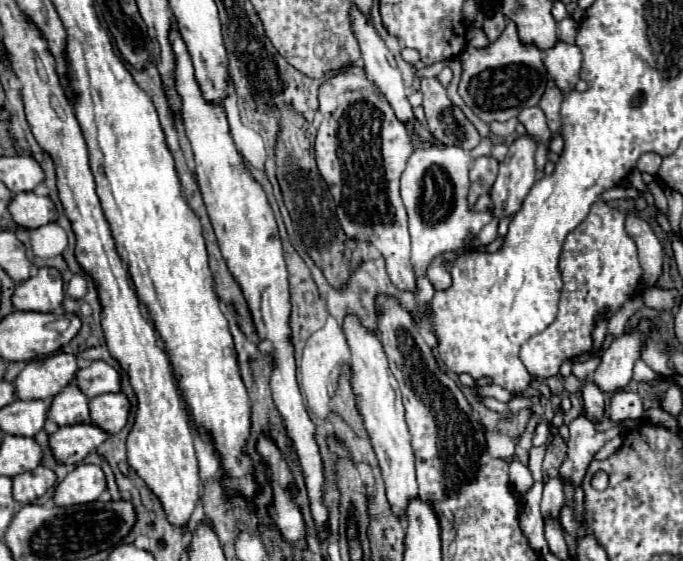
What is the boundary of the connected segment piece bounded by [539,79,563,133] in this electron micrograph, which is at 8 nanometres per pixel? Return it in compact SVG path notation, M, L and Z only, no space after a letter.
M549 79L547 81L547 89L539 101L539 107L543 109L545 117L547 117L547 125L553 133L557 133L561 129L561 115L559 115L559 109L561 109L561 101L563 101L563 93L555 87L555 83Z

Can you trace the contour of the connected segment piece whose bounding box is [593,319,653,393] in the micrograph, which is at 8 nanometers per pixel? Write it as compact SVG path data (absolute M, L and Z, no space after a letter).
M645 319L637 327L641 333L625 333L623 337L615 339L609 349L601 351L601 363L593 373L593 381L601 391L615 393L631 381L633 365L641 357L641 347L651 327L653 323Z

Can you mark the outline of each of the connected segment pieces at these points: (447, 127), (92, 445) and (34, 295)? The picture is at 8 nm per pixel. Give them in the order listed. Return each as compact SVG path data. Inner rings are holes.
M435 77L421 79L421 93L427 127L437 141L445 145L459 145L465 151L479 145L481 135L477 133L475 125L449 101L445 87Z
M91 423L59 427L49 435L49 447L57 463L75 465L85 459L87 453L95 451L109 435Z
M41 267L33 277L15 287L11 303L17 311L53 313L61 307L63 297L65 291L59 271L51 267Z

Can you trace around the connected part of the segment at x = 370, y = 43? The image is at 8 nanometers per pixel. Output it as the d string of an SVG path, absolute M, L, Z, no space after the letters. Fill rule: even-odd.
M355 7L351 11L351 17L353 17L353 29L355 29L355 35L357 35L357 41L359 41L359 47L361 47L361 53L363 53L363 65L365 65L365 73L367 77L375 83L375 87L385 95L385 99L389 101L395 117L407 127L407 131L413 131L413 109L409 105L409 99L407 99L407 93L405 93L405 85L403 85L403 77L401 77L401 71L397 69L397 63L393 59L393 53L387 49L387 45L381 41L381 37L375 33L373 25L369 23L367 17L363 17Z

